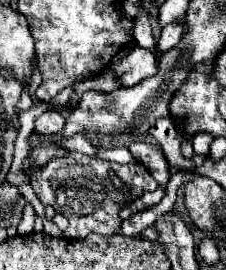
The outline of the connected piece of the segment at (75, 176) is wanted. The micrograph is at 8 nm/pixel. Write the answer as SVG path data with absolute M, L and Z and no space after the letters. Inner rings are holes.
M71 152L67 158L61 158L61 176L43 176L41 172L31 178L31 186L43 206L53 206L55 212L69 218L69 226L63 232L65 238L87 238L89 234L119 234L121 218L119 210L125 204L133 203L143 192L157 190L157 182L151 172L141 164L121 165ZM109 168L125 182L123 190L117 190L109 180Z

